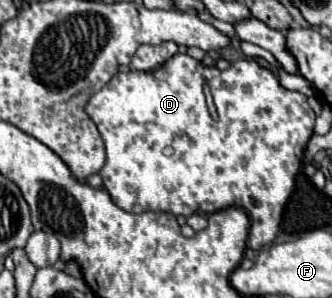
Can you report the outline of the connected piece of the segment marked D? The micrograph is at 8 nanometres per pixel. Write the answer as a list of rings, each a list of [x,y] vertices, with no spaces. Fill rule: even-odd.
[[[178,53],[174,57],[170,57],[168,61],[164,61],[164,65],[156,71],[128,71],[128,73],[116,73],[100,91],[96,91],[90,101],[84,107],[86,115],[96,123],[102,141],[106,145],[106,163],[100,169],[100,177],[104,183],[104,189],[110,193],[112,201],[128,211],[128,213],[142,213],[142,211],[168,211],[174,215],[184,215],[190,217],[194,213],[216,213],[228,207],[242,207],[246,209],[248,217],[250,217],[250,247],[254,251],[270,245],[278,231],[280,231],[280,223],[282,223],[282,211],[286,207],[286,201],[294,189],[294,181],[296,181],[296,173],[302,167],[302,155],[306,149],[306,143],[312,135],[314,129],[314,111],[308,105],[306,97],[296,93],[296,91],[288,91],[278,83],[278,77],[274,71],[260,67],[256,61],[236,61],[232,63],[230,69],[220,71],[216,67],[206,67],[202,61],[196,61],[194,57],[186,55],[186,53]],[[208,99],[212,99],[214,103],[214,113],[210,113],[208,107]]]

